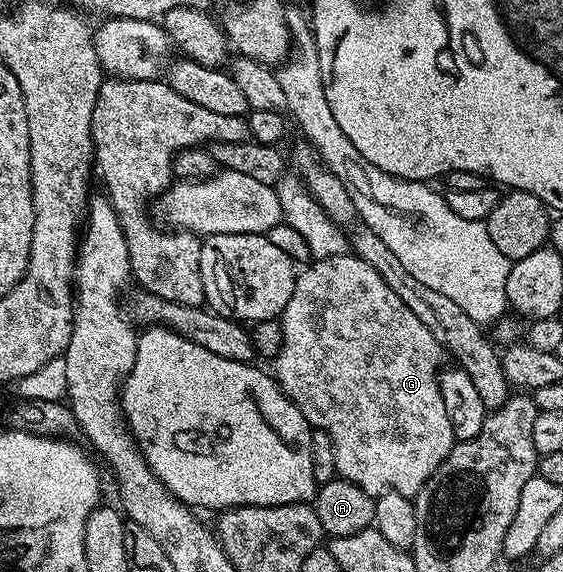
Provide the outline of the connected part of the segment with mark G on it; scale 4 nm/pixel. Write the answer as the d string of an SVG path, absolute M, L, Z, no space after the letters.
M340 252L336 256L328 256L327 258L319 258L311 261L305 267L306 271L299 273L294 280L294 291L288 300L288 304L282 309L280 321L282 323L282 343L278 349L277 354L272 359L272 377L278 383L279 388L292 400L292 404L296 404L296 408L300 408L300 412L308 419L314 430L323 430L327 436L332 440L332 448L336 452L336 474L337 477L348 480L352 484L356 484L360 488L364 488L364 492L373 494L387 494L389 490L392 492L400 492L405 498L413 499L414 495L420 492L423 484L430 479L432 472L436 472L436 468L448 456L448 452L454 446L456 441L454 433L452 432L452 424L448 421L448 412L444 409L444 400L440 400L440 388L438 387L438 375L443 369L444 351L442 345L436 340L436 336L432 336L432 332L428 327L421 322L420 319L412 312L412 308L408 308L408 304L404 304L404 300L400 300L400 296L396 296L396 292L392 292L392 288L388 288L388 284L384 284L384 280L380 276L380 272L376 272L376 268L372 268L372 264L364 264L364 260L360 260L353 252Z

